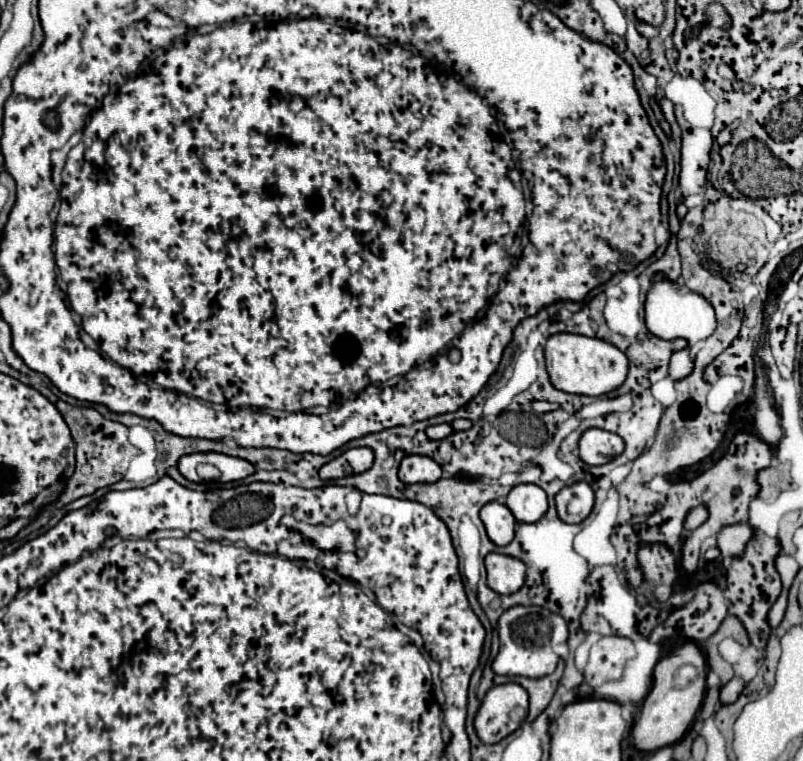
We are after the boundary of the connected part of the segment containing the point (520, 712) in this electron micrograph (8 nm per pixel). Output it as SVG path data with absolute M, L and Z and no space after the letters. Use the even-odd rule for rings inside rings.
M518 683L492 687L476 715L474 727L478 737L494 745L514 733L528 715L528 691Z

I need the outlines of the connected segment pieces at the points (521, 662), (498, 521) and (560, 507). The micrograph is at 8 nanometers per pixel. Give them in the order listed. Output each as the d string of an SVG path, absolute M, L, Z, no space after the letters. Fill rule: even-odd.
M514 605L506 609L498 619L500 651L492 663L494 673L498 675L520 675L520 677L542 677L556 669L560 657L554 653L554 647L568 641L566 621L536 605Z
M490 501L480 509L480 519L486 527L486 533L494 545L508 545L514 539L516 519L510 515L510 509L504 503Z
M578 481L556 493L556 511L564 523L582 523L594 507L594 491L588 483Z

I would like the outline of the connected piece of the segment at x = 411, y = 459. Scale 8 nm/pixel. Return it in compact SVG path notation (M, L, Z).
M406 455L400 461L398 475L404 483L434 483L442 477L442 469L426 455Z

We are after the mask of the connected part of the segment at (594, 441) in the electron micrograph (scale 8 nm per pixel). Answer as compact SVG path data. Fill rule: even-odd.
M586 429L578 443L580 459L588 465L604 465L624 451L624 441L604 429Z

